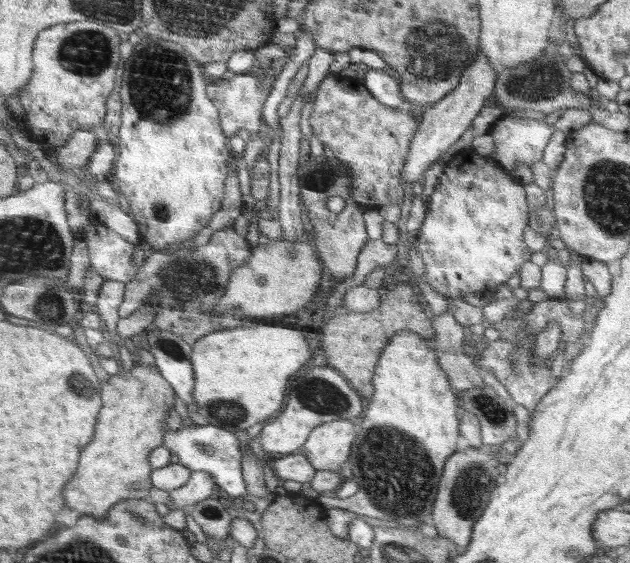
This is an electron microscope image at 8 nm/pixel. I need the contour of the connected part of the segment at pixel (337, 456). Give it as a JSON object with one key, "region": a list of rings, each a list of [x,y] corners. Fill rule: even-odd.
{"region":[[[332,421],[319,425],[307,437],[307,441],[300,452],[306,453],[316,470],[339,471],[348,456],[351,455],[351,449],[354,447],[355,437],[357,436],[356,431],[358,431],[354,427],[354,423],[358,423],[358,421]]]}

